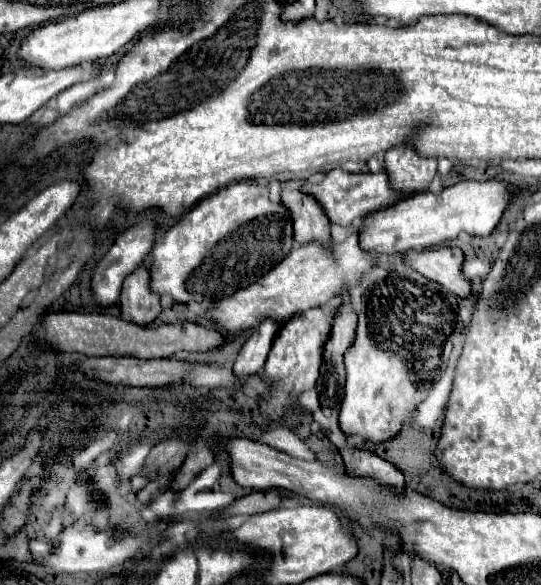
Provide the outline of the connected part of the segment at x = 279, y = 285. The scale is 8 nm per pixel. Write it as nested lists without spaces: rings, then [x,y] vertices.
[[[353,224],[349,226],[343,242],[331,240],[329,246],[323,246],[321,242],[309,242],[301,246],[295,244],[293,252],[289,252],[289,256],[281,264],[277,264],[273,272],[257,280],[257,284],[251,284],[249,288],[243,288],[241,292],[215,302],[211,318],[219,322],[221,328],[229,334],[239,334],[243,330],[255,328],[265,318],[285,322],[295,314],[301,314],[313,306],[325,306],[343,292],[349,292],[355,282],[363,280],[367,272],[375,268],[375,264],[377,256],[361,248],[359,226]]]

